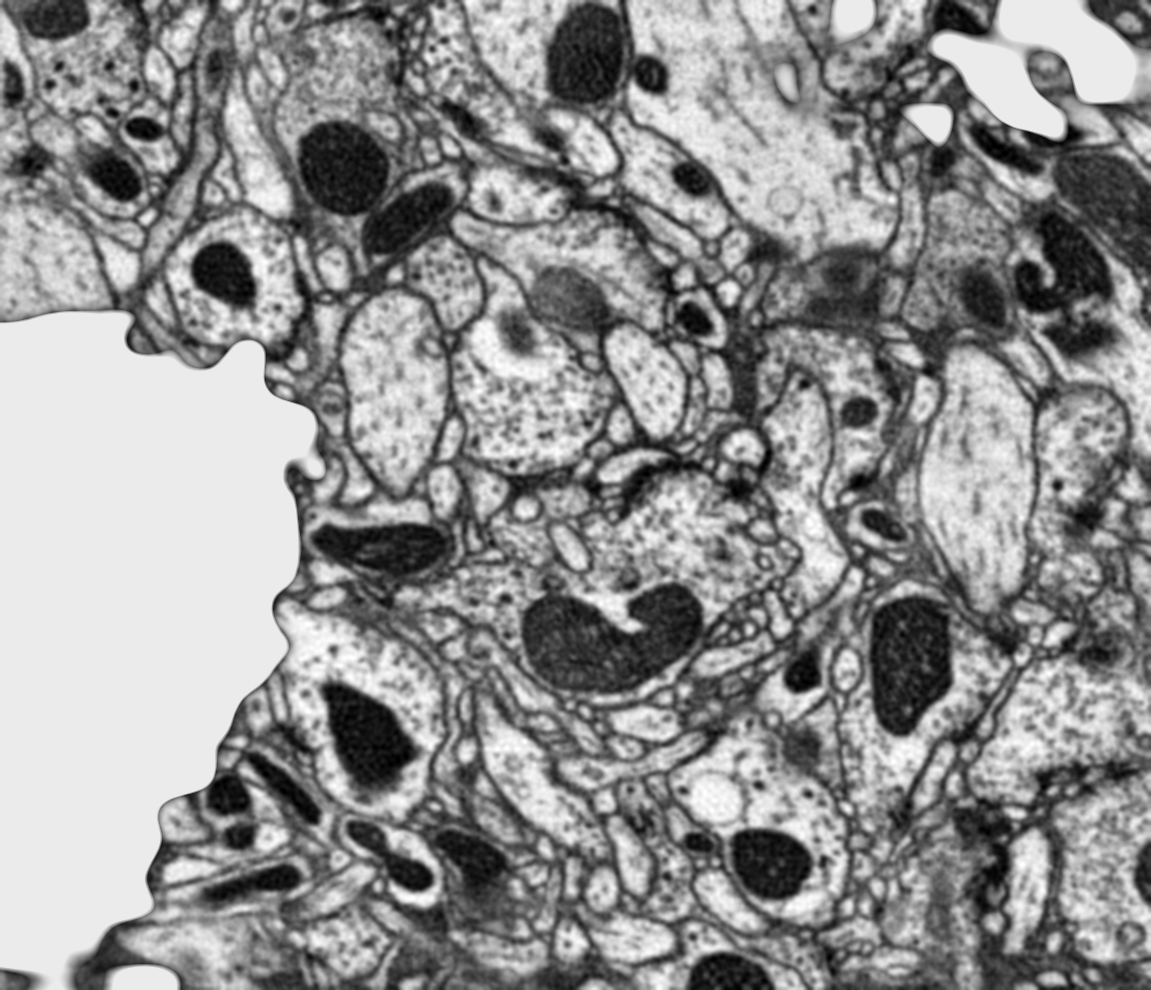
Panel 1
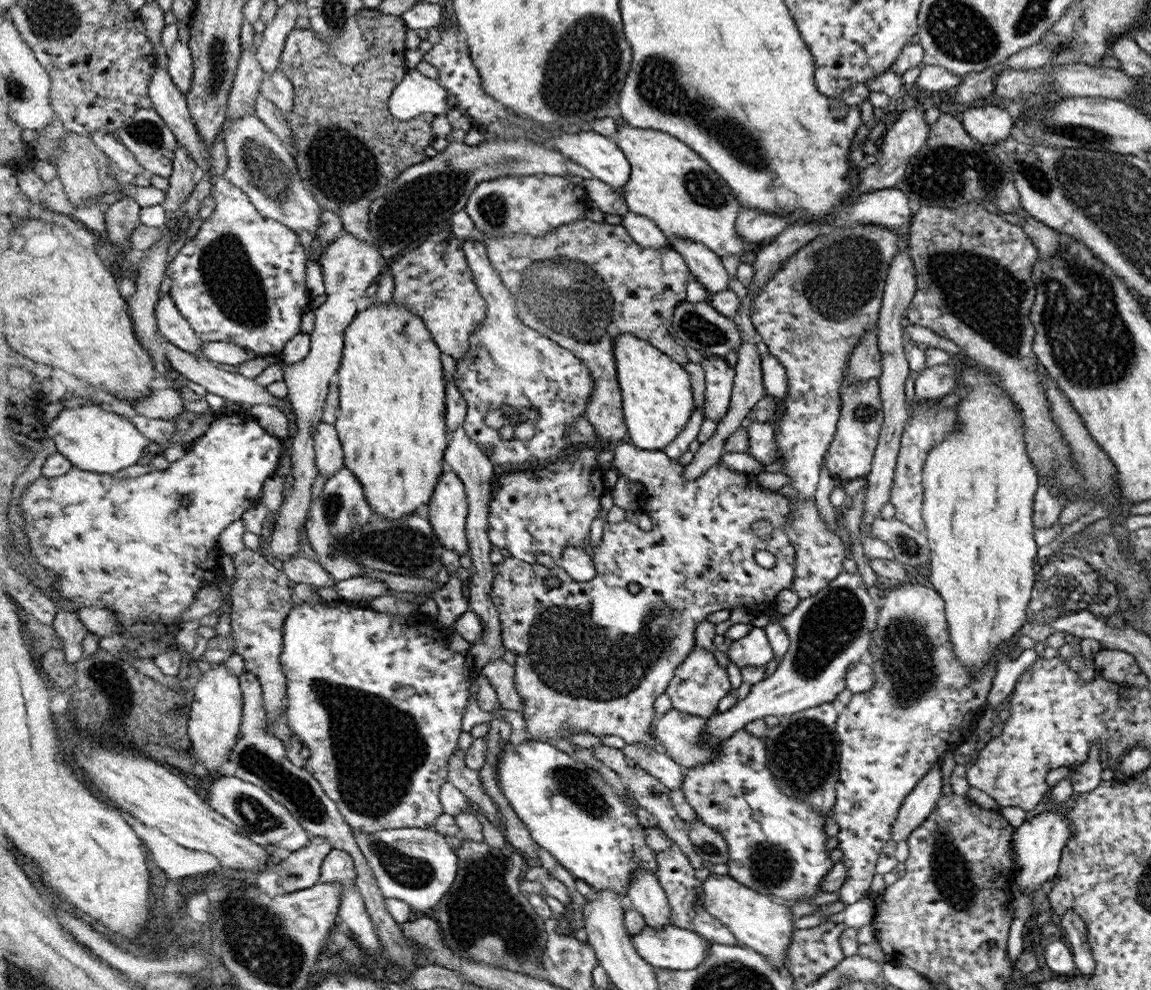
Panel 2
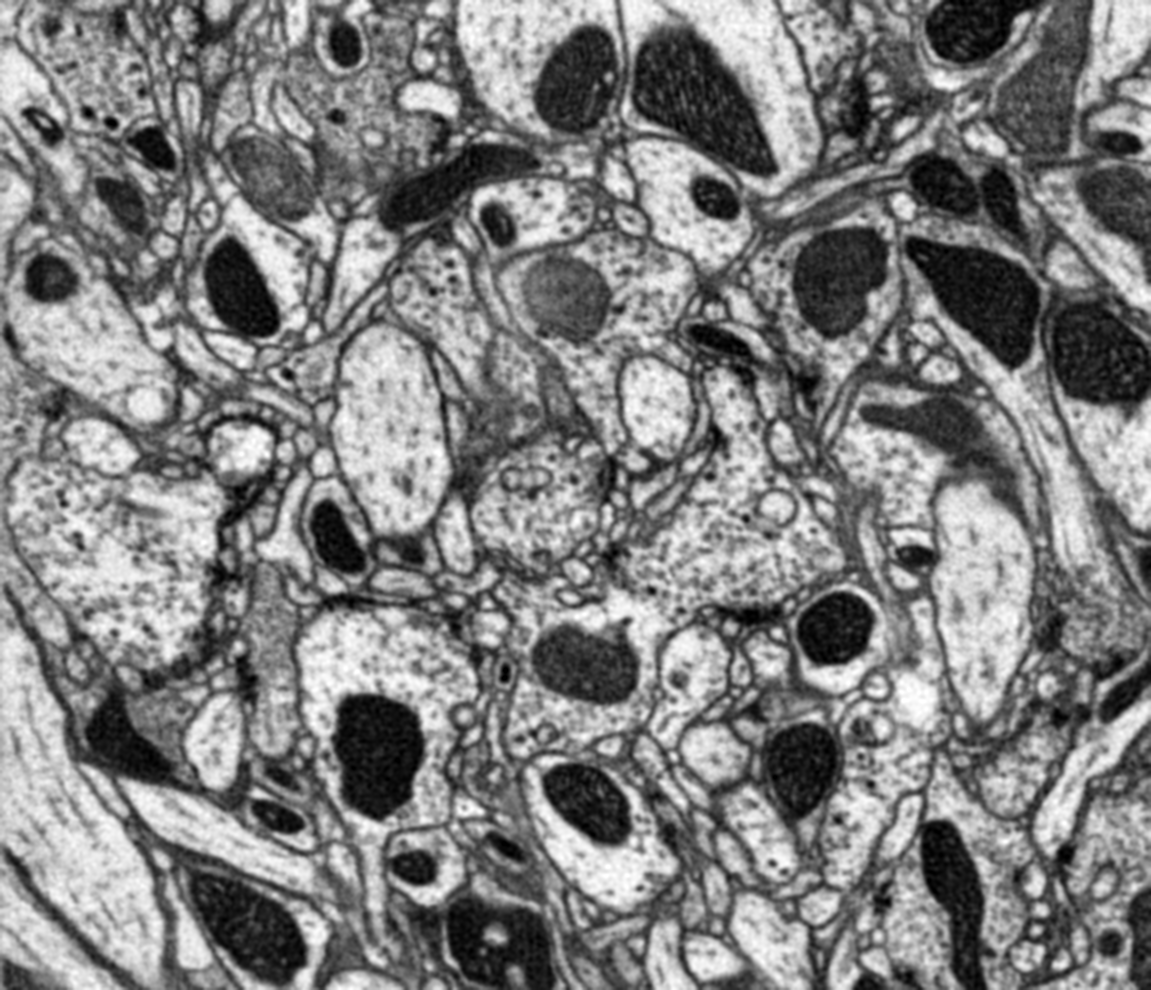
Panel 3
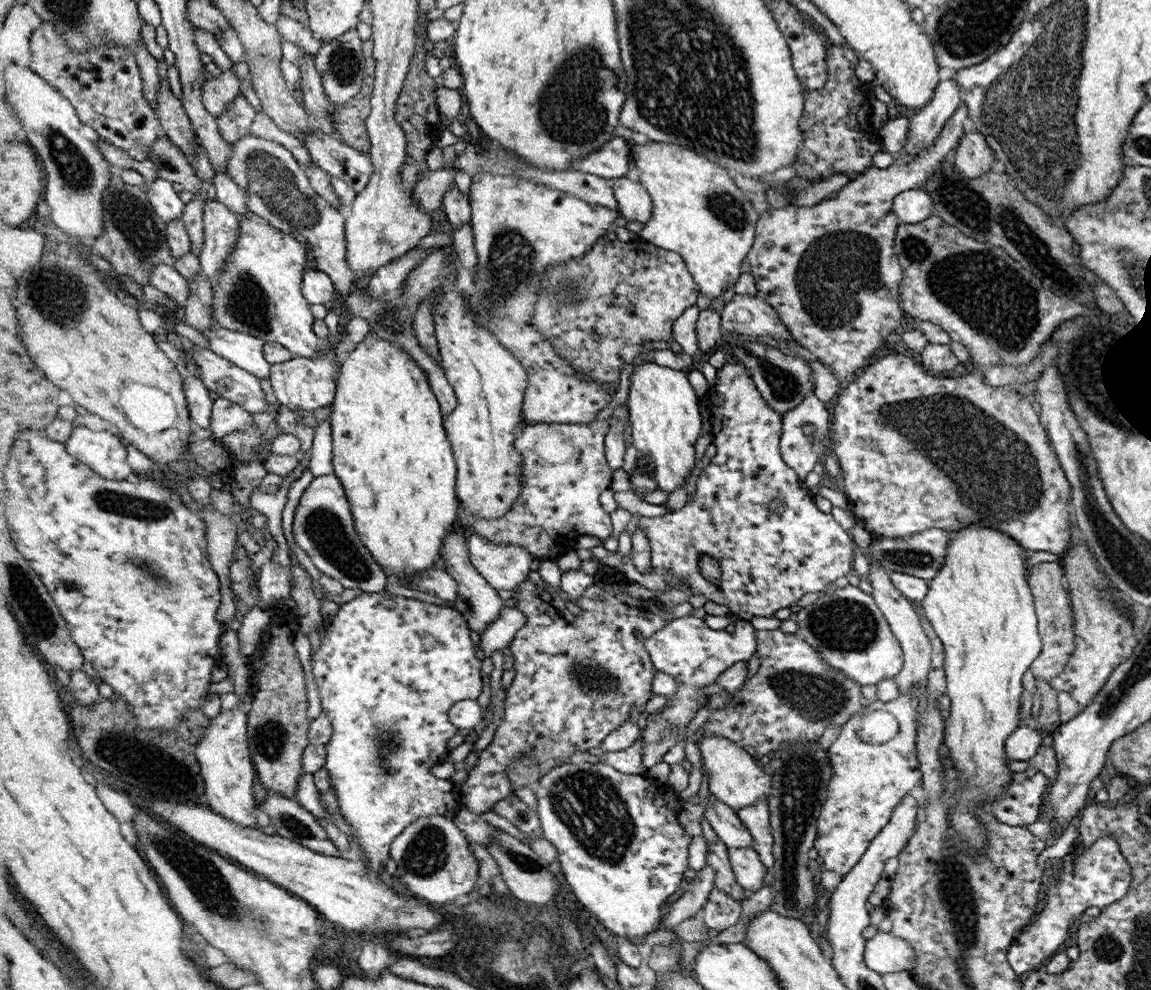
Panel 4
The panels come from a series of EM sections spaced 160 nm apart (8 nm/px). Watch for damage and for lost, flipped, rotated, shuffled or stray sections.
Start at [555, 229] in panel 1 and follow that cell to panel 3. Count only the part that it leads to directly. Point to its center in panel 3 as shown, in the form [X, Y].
[592, 303]

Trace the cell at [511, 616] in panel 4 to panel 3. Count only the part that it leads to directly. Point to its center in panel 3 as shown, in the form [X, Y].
[489, 628]

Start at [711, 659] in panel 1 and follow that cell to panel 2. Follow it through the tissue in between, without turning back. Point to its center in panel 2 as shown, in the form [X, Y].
[754, 650]

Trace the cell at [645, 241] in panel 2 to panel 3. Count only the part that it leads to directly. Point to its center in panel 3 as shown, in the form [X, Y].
[632, 221]

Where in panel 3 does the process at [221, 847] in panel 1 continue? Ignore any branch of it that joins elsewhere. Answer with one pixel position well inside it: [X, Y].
[269, 815]

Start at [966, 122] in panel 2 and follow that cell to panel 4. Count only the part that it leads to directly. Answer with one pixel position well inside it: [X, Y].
[974, 158]

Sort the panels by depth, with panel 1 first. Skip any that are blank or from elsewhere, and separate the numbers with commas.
1, 2, 3, 4

